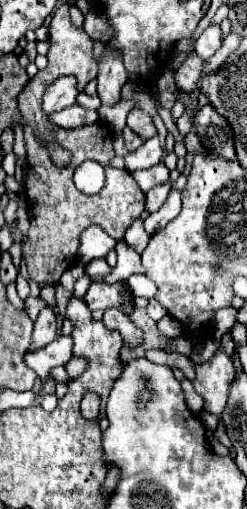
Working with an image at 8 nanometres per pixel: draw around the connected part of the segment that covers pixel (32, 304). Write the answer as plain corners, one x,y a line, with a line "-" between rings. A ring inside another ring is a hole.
27,297
25,299
25,311
27,311
27,315
35,321
37,319
37,315
41,313
41,309
45,309
47,307
47,303
41,299
41,297

